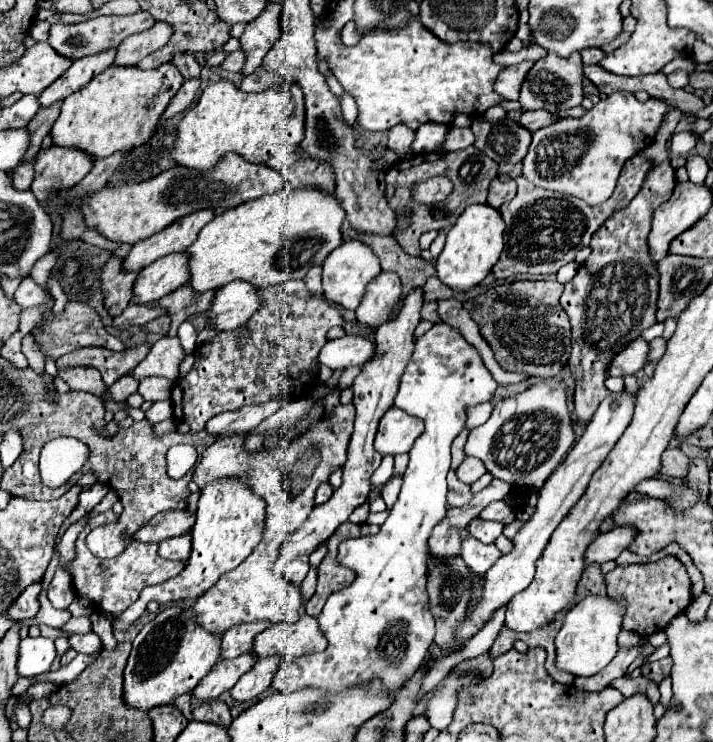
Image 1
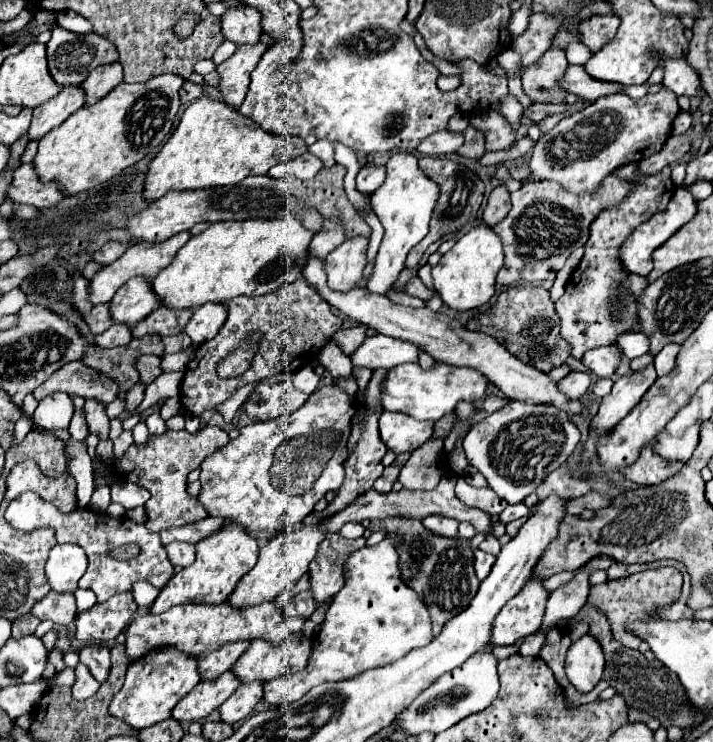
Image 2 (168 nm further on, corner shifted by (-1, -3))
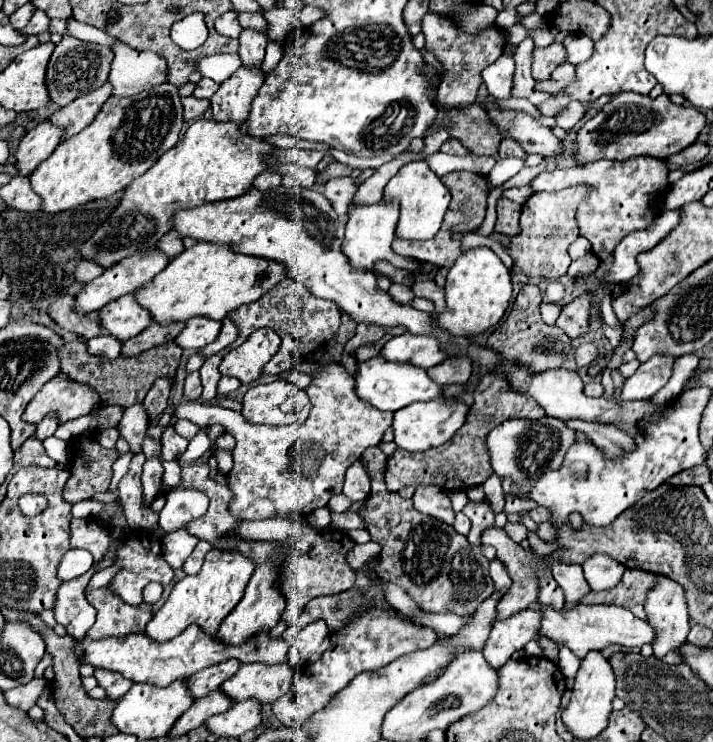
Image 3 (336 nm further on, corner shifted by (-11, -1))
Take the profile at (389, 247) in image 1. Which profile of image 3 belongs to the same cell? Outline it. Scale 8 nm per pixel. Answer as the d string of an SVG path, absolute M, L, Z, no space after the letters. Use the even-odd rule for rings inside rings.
M333 161L331 167L327 167L325 171L317 177L317 183L323 185L323 183L327 183L327 181L333 179L333 177L347 177L349 175L351 175L351 167L349 167L349 165Z

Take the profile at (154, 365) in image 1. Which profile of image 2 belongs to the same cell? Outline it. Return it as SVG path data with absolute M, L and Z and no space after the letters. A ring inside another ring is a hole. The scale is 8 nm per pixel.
M137 381L137 383L127 391L127 395L125 395L127 411L133 411L133 409L141 403L141 397L143 397L143 393L145 393L145 387L147 387L147 385L143 385L141 381Z

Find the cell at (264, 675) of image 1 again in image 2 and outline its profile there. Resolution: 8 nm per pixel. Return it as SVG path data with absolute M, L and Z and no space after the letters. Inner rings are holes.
M253 681L253 683L241 683L237 691L219 707L221 711L221 721L225 723L237 723L253 711L255 703L263 697L263 683Z

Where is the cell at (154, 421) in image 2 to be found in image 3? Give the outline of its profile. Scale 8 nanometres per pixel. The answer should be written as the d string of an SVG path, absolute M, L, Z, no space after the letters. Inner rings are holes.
M163 413L159 417L159 425L165 427L163 437L161 437L161 459L163 461L175 461L175 459L179 459L185 453L187 443L189 443L187 439L183 439L183 437L179 437L175 433L175 429L169 425L169 419L171 419L171 415L167 415L167 413Z

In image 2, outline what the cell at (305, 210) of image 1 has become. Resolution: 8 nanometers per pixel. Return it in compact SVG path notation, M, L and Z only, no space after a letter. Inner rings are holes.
M297 217L221 221L191 237L173 263L151 279L163 305L173 309L197 309L209 301L227 303L239 295L265 295L303 277L313 231Z

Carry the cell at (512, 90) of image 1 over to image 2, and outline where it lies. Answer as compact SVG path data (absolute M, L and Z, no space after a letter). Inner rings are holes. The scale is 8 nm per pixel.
M545 13L531 15L525 33L519 35L517 41L513 43L513 51L521 55L521 73L527 71L527 67L537 63L545 55L545 51L551 47L551 37L553 31L557 31L557 25L559 17L551 19Z

